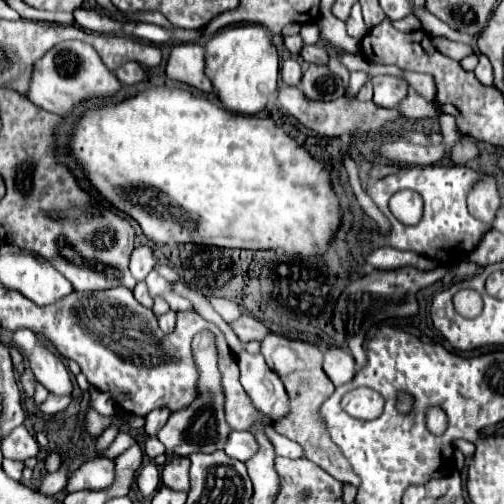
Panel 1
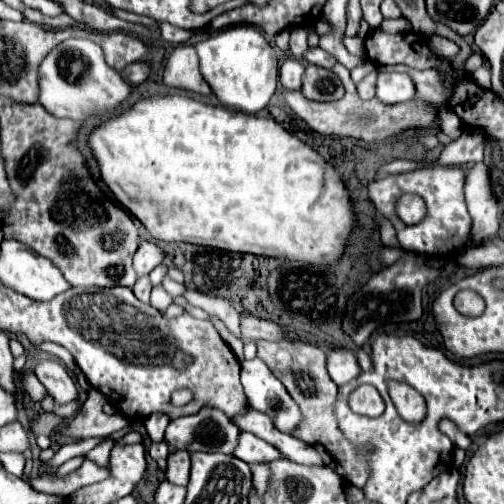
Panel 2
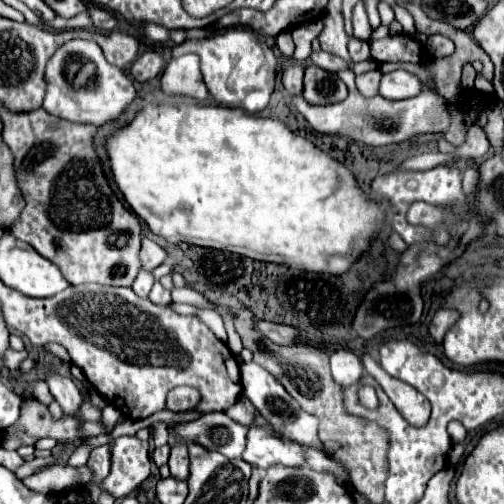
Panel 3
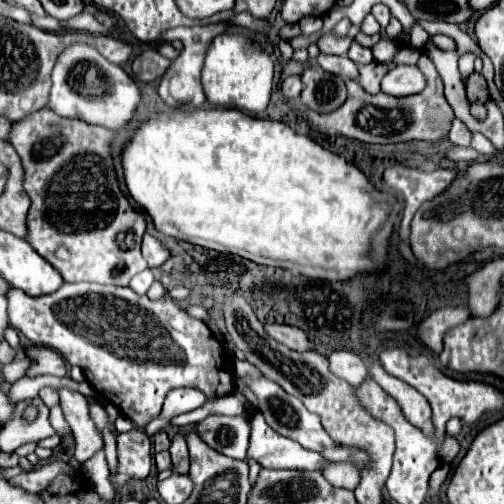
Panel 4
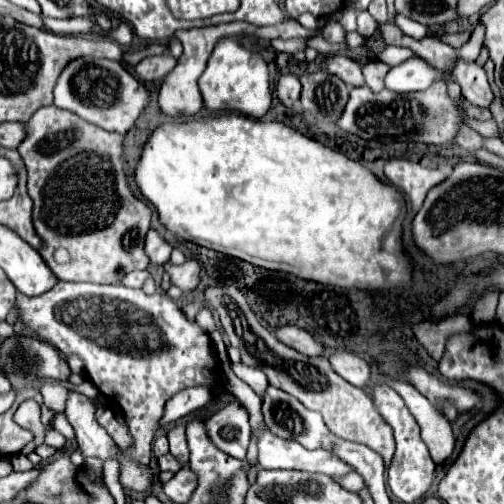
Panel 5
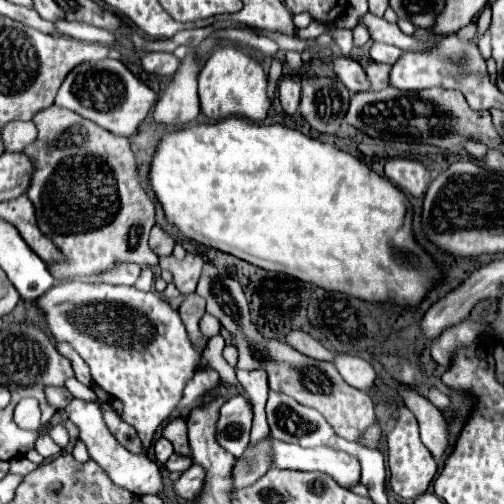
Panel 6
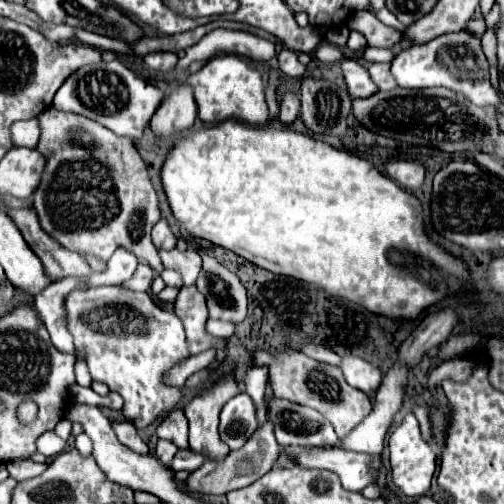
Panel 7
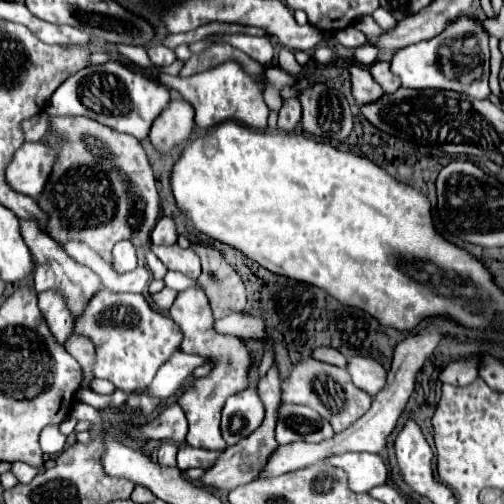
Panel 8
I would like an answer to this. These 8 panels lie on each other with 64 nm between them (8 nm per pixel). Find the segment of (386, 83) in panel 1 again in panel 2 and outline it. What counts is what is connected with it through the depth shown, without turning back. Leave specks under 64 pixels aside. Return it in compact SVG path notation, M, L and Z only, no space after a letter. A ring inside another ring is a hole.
M382 72L378 76L376 98L384 104L398 104L412 100L416 96L416 86L408 74L400 72Z

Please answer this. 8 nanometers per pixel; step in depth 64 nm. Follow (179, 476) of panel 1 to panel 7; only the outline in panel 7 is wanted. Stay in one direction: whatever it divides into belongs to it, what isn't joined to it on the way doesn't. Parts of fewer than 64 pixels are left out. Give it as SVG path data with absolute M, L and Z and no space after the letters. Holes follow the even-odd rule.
M174 408L156 428L156 436L174 442L178 448L188 448L188 420L182 408Z

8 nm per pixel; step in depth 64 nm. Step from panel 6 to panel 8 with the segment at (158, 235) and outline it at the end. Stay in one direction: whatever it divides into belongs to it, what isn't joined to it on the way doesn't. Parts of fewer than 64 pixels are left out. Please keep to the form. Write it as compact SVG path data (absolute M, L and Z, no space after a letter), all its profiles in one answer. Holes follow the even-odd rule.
M168 216L158 218L158 222L156 222L156 226L150 234L150 240L152 240L152 244L166 244L166 246L176 244L176 224L174 224L174 220L168 218Z

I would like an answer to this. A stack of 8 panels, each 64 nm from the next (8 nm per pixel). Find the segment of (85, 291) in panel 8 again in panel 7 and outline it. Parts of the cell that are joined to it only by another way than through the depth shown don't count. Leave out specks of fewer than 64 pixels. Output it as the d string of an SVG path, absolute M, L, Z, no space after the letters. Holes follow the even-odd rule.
M4 208L4 210L14 218L24 240L28 242L32 252L40 258L44 274L48 276L50 282L56 282L68 276L74 276L80 280L92 276L90 266L80 256L76 256L74 252L68 252L66 248L60 248L60 244L56 244L56 240L52 240L40 228L40 222L36 220L34 210L10 210L10 208Z

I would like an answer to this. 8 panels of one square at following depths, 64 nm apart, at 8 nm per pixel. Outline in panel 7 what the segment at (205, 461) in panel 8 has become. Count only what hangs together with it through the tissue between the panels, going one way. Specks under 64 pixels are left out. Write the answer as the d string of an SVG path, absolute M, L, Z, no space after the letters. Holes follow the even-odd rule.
M190 448L188 450L178 450L176 452L176 456L174 456L174 460L172 460L172 464L170 464L170 468L172 470L196 470L196 468L200 468L200 464L204 462L206 458L204 456L200 456L198 452L192 452Z

